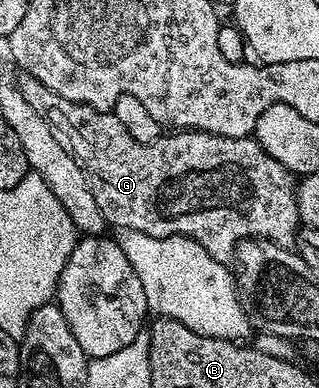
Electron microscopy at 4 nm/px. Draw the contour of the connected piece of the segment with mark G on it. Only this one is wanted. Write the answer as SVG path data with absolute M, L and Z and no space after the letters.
M28 74L17 76L24 101L44 117L49 126L64 140L70 156L80 165L90 183L105 222L114 229L144 233L160 239L183 235L199 242L218 263L229 264L234 250L245 239L269 239L272 243L290 245L300 230L298 218L298 189L291 171L275 157L270 157L253 137L224 137L207 131L166 133L154 144L136 141L130 127L120 125L117 114L97 111L83 103L52 93L48 85L36 81Z

